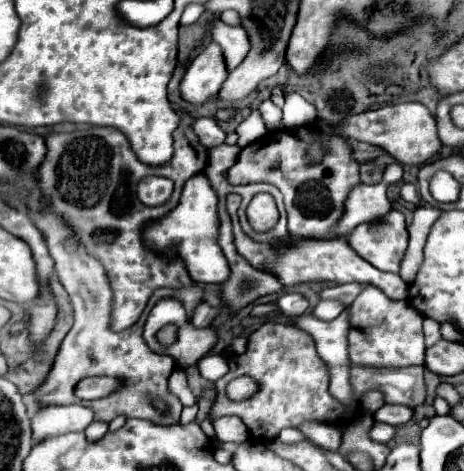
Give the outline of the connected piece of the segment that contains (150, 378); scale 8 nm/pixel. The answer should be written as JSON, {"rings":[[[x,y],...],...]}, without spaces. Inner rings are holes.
{"rings":[[[34,192],[32,200],[30,200],[30,216],[36,222],[36,226],[48,238],[48,250],[50,250],[50,256],[54,258],[54,262],[56,262],[58,278],[60,278],[60,282],[62,282],[64,290],[68,292],[70,302],[74,306],[74,326],[66,334],[66,338],[64,338],[64,342],[58,350],[58,356],[54,360],[50,376],[32,396],[26,398],[30,408],[34,408],[34,404],[82,404],[82,406],[94,408],[96,420],[102,420],[102,422],[110,422],[118,414],[124,414],[126,418],[154,420],[154,422],[160,422],[160,424],[178,422],[182,404],[178,402],[176,396],[172,396],[168,392],[168,376],[170,376],[170,372],[174,370],[176,364],[168,356],[154,354],[146,346],[146,342],[142,342],[144,340],[142,338],[142,328],[144,328],[146,316],[148,316],[150,308],[156,304],[156,300],[160,300],[160,298],[180,300],[184,304],[187,314],[192,314],[194,306],[198,306],[202,302],[202,290],[196,284],[192,284],[190,288],[184,288],[184,290],[160,288],[160,290],[154,292],[152,304],[148,304],[142,318],[134,326],[130,326],[128,332],[110,332],[110,328],[108,328],[110,286],[108,286],[104,268],[98,264],[98,260],[88,256],[82,250],[82,246],[74,240],[74,232],[70,230],[66,220],[62,220],[60,216],[54,216],[46,208],[46,204],[42,204],[42,198],[38,196],[38,192]],[[86,376],[96,376],[96,378],[86,378]],[[106,376],[116,376],[122,382],[122,388],[128,394],[114,394],[114,396],[118,396],[114,400],[112,400],[112,396],[110,396],[110,400],[94,400],[94,398],[108,396],[114,388],[118,388],[118,380],[106,378]],[[74,386],[76,386],[76,396],[80,400],[72,394]],[[156,398],[168,404],[166,412],[160,412],[152,404],[152,400],[156,400]]]}

